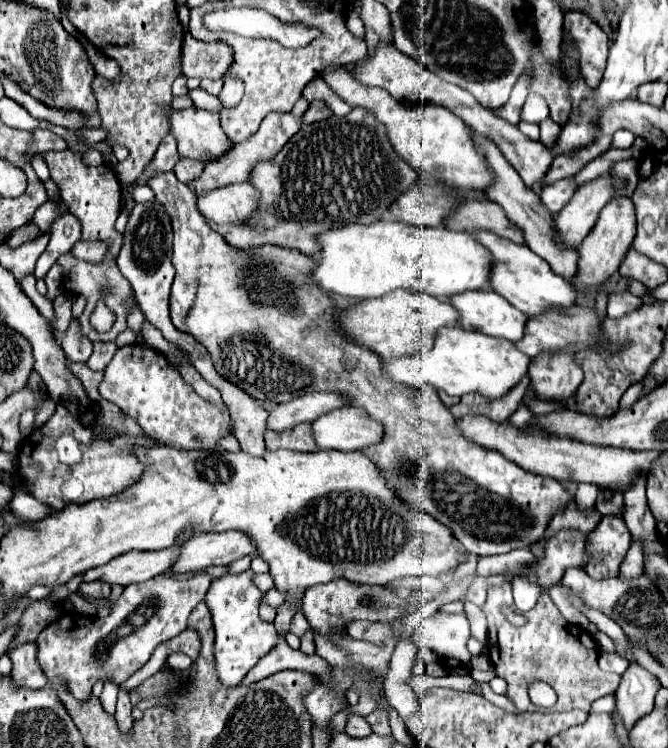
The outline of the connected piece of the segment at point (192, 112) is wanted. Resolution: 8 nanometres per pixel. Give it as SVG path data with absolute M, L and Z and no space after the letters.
M170 108L168 120L170 134L178 142L180 156L214 160L214 156L222 156L222 152L230 148L230 140L226 140L226 134L222 132L218 114L198 108Z

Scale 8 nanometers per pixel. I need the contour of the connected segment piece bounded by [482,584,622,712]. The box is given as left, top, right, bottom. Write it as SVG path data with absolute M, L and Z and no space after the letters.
M510 584L492 586L488 590L488 598L482 608L488 618L486 648L496 668L496 674L508 682L506 696L516 704L518 710L522 712L538 710L528 698L528 684L532 682L532 678L544 680L556 690L558 702L552 706L554 712L564 712L574 708L588 712L594 700L616 692L622 676L612 672L602 672L598 666L598 652L594 652L596 648L586 648L584 652L584 644L578 644L578 634L574 632L574 628L548 628L548 626L544 628L544 622L546 624L554 622L554 612L550 610L550 606L534 606L532 610L528 610L524 614L528 622L520 628L512 626L506 620L506 616L502 614L504 606L514 608Z

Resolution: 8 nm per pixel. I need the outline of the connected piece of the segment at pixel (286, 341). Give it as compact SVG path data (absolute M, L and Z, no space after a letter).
M164 172L164 174L154 174L152 178L146 180L146 184L154 190L156 194L156 200L160 204L164 204L166 212L170 214L172 218L172 228L174 228L174 256L172 256L172 264L176 268L176 276L174 276L174 284L172 284L172 292L170 292L170 318L172 318L172 324L182 330L182 332L188 332L192 334L200 344L204 344L208 348L208 352L212 354L212 360L214 360L214 366L218 368L218 372L222 372L222 376L226 376L230 382L238 384L238 388L242 388L244 392L250 392L250 396L254 396L256 400L262 400L264 404L280 404L280 402L286 402L286 400L292 400L294 396L300 396L300 394L306 394L306 392L324 392L324 390L330 390L334 394L340 394L344 396L350 406L356 406L356 408L362 408L366 410L376 422L382 424L384 428L384 434L382 434L382 440L368 446L368 448L362 448L360 452L364 456L368 456L370 460L374 460L374 464L378 466L378 470L382 472L382 476L386 478L386 484L388 488L394 490L394 494L412 510L420 510L420 512L426 512L430 514L432 518L436 518L438 522L442 522L444 526L448 526L452 530L452 536L470 552L478 554L478 556L486 556L486 554L506 554L510 550L516 550L516 548L526 548L534 542L538 542L542 536L544 536L544 530L550 522L550 518L554 516L554 512L566 508L566 504L574 498L558 480L554 478L548 478L548 476L540 476L540 474L532 474L532 472L526 472L522 470L518 464L506 460L504 456L500 456L498 452L494 450L486 450L470 440L466 440L456 428L454 428L454 416L448 412L448 408L440 402L438 394L434 392L420 392L420 390L414 390L410 386L404 386L404 384L394 384L392 380L384 380L382 376L382 370L380 370L380 364L382 360L378 356L374 356L374 352L366 350L366 348L358 348L356 344L346 344L346 340L342 340L342 336L338 336L338 328L334 328L334 312L336 308L332 306L332 300L328 298L326 294L326 300L324 300L324 294L320 292L320 288L306 276L306 272L310 268L314 268L314 260L302 252L294 252L294 250L286 250L286 248L280 248L280 246L262 246L262 248L252 248L252 250L238 250L238 248L230 248L220 234L216 234L204 220L204 216L198 212L196 204L194 204L194 196L196 192L178 182L174 172Z

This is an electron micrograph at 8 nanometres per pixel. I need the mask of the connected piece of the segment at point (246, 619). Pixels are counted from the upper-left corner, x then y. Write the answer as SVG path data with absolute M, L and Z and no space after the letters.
M246 570L242 574L228 574L222 578L212 580L212 586L204 598L210 614L212 624L216 630L214 640L214 658L216 658L216 674L222 686L238 686L242 678L248 674L256 662L266 656L278 642L278 634L272 622L264 622L258 616L258 606L262 600L262 592L254 586L254 572Z

